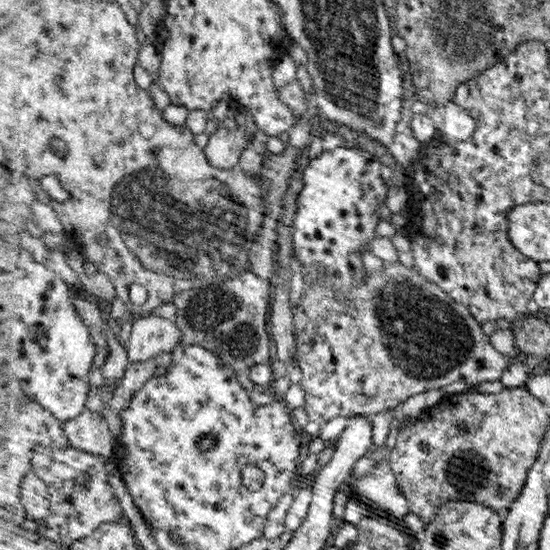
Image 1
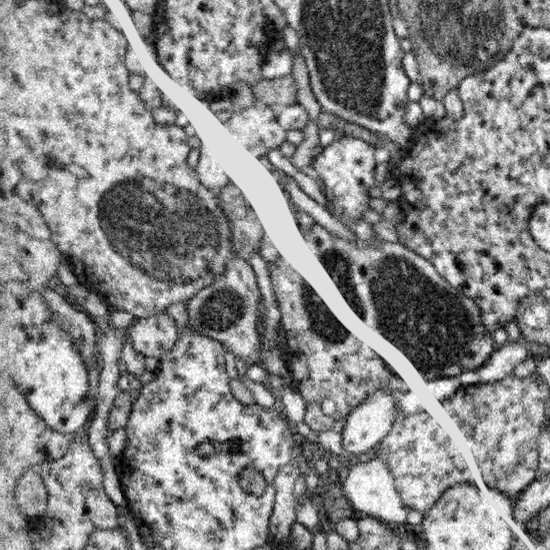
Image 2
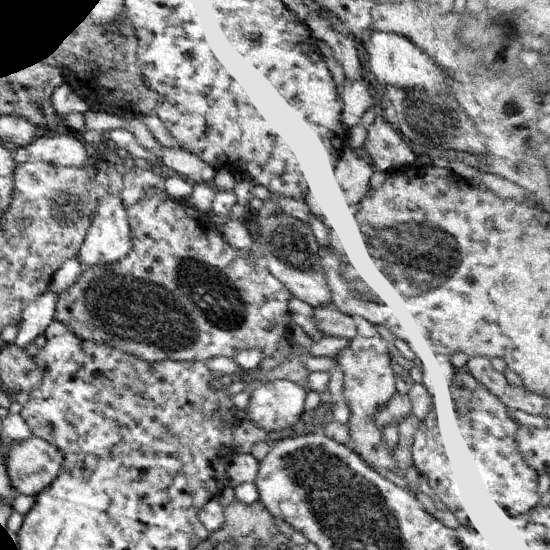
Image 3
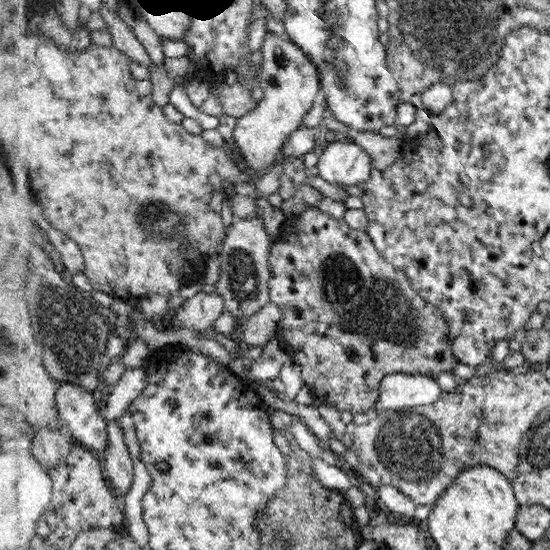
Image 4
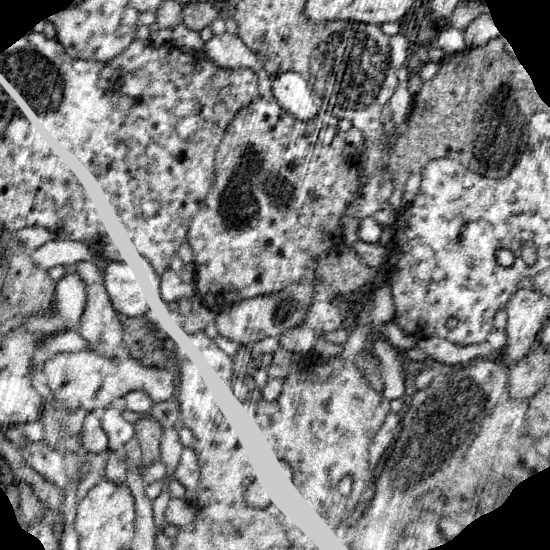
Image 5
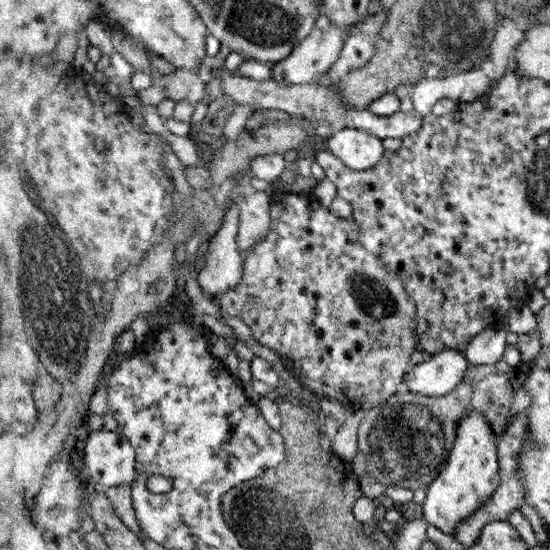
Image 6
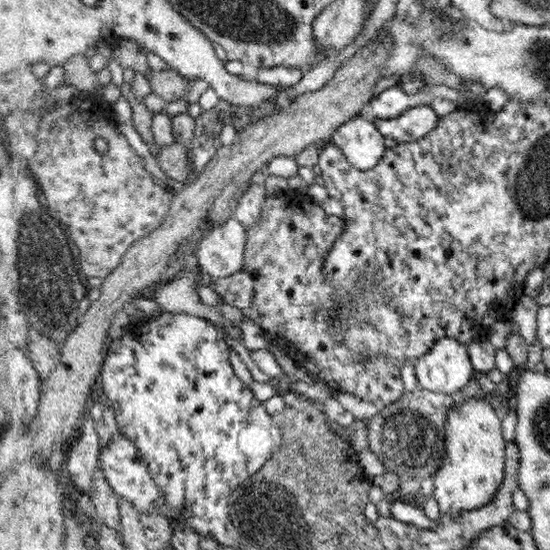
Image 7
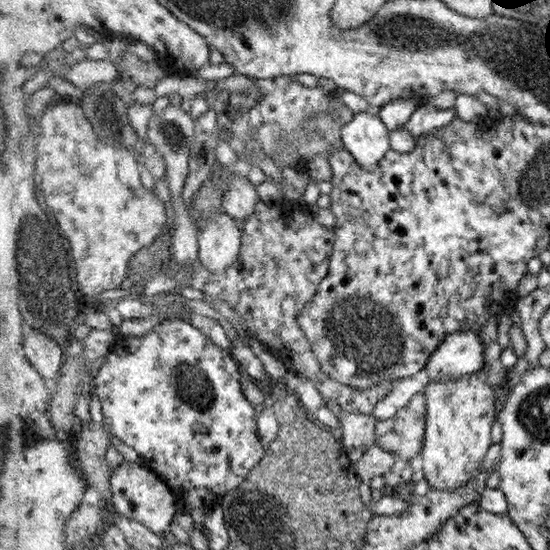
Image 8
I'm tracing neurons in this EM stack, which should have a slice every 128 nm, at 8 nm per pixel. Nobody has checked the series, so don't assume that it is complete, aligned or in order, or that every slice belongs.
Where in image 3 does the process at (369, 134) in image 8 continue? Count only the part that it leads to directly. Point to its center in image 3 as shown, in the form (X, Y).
(275, 405)

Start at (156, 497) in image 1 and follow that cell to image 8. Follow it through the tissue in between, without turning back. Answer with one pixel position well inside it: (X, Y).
(175, 397)

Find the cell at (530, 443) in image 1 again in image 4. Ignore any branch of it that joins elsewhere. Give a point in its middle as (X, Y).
(421, 451)

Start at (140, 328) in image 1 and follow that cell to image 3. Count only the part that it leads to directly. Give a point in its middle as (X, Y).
(347, 183)

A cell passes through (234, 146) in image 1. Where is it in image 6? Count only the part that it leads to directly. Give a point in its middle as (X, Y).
(313, 56)

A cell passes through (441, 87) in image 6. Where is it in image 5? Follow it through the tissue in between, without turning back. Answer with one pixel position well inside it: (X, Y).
(54, 252)

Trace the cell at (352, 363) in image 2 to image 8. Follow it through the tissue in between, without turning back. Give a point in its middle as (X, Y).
(287, 256)

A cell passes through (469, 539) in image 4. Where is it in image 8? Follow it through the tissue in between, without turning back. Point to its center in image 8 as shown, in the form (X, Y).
(460, 414)

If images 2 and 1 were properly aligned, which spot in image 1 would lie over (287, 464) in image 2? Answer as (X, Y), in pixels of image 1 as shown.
(288, 459)

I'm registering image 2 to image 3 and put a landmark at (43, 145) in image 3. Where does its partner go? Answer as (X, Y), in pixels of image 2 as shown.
(388, 511)

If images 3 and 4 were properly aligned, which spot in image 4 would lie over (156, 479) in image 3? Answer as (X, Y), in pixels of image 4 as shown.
(466, 159)

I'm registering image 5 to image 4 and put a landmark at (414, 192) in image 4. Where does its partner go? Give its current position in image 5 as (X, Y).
(132, 208)

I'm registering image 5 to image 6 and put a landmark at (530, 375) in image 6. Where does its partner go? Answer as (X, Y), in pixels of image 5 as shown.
(227, 0)

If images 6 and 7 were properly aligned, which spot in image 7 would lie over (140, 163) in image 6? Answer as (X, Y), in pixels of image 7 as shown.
(143, 169)

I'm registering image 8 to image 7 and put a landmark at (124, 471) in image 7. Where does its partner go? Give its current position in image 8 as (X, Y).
(120, 469)

